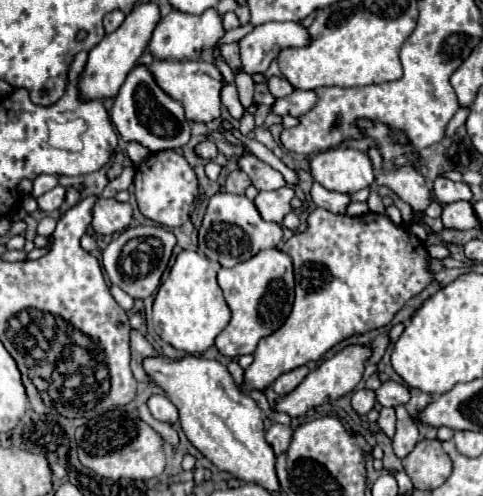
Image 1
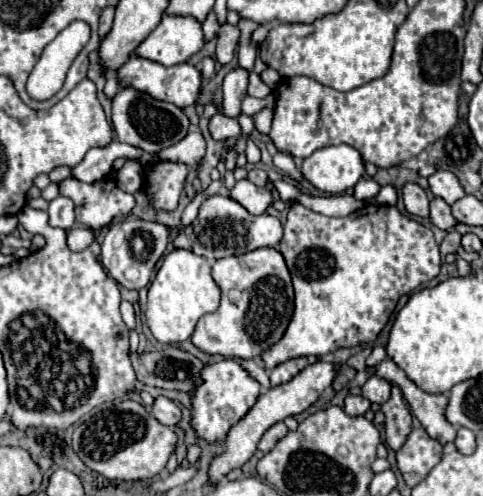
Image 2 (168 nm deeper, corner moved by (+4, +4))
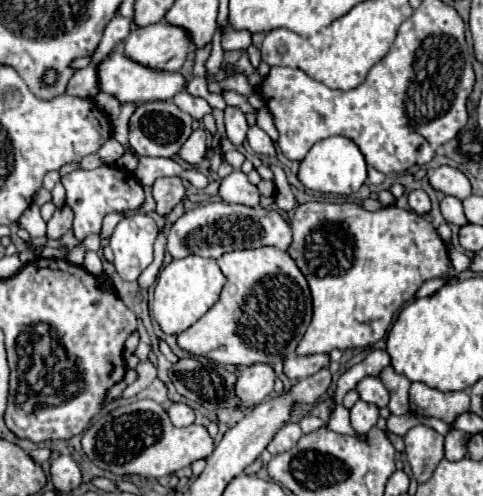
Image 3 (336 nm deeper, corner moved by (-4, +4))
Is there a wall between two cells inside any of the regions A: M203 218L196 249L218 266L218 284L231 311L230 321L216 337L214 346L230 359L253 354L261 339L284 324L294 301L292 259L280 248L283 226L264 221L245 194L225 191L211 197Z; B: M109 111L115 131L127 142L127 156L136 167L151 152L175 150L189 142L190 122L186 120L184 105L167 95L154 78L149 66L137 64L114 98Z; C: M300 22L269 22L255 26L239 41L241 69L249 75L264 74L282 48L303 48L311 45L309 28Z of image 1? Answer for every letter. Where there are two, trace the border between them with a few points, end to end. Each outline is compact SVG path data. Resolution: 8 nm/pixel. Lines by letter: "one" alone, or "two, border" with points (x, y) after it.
A: two, border (279, 247), (260, 250), (234, 266), (218, 267)
B: two, border (127, 142), (136, 140), (151, 151)
C: one

